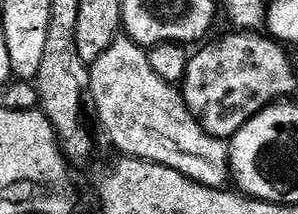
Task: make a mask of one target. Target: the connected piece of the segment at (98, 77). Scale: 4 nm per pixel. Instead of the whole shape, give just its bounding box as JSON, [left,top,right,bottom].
[90,35,230,190]

